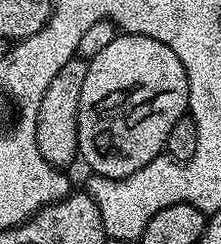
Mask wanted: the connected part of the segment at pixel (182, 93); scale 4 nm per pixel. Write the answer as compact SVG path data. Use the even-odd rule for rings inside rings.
M119 33L112 40L112 44L108 44L108 48L104 48L101 52L96 52L96 56L89 59L86 63L87 75L84 76L83 88L80 89L79 96L79 116L78 116L78 152L77 157L86 161L87 171L91 175L99 174L108 178L124 178L132 176L134 172L138 172L140 168L144 168L146 164L153 158L159 157L166 149L166 141L168 140L168 132L172 132L176 120L180 120L187 113L186 105L192 101L192 95L188 88L188 76L184 64L180 64L180 56L176 56L176 52L172 52L172 48L168 48L164 44L160 44L160 40L152 40L143 34L123 34Z

